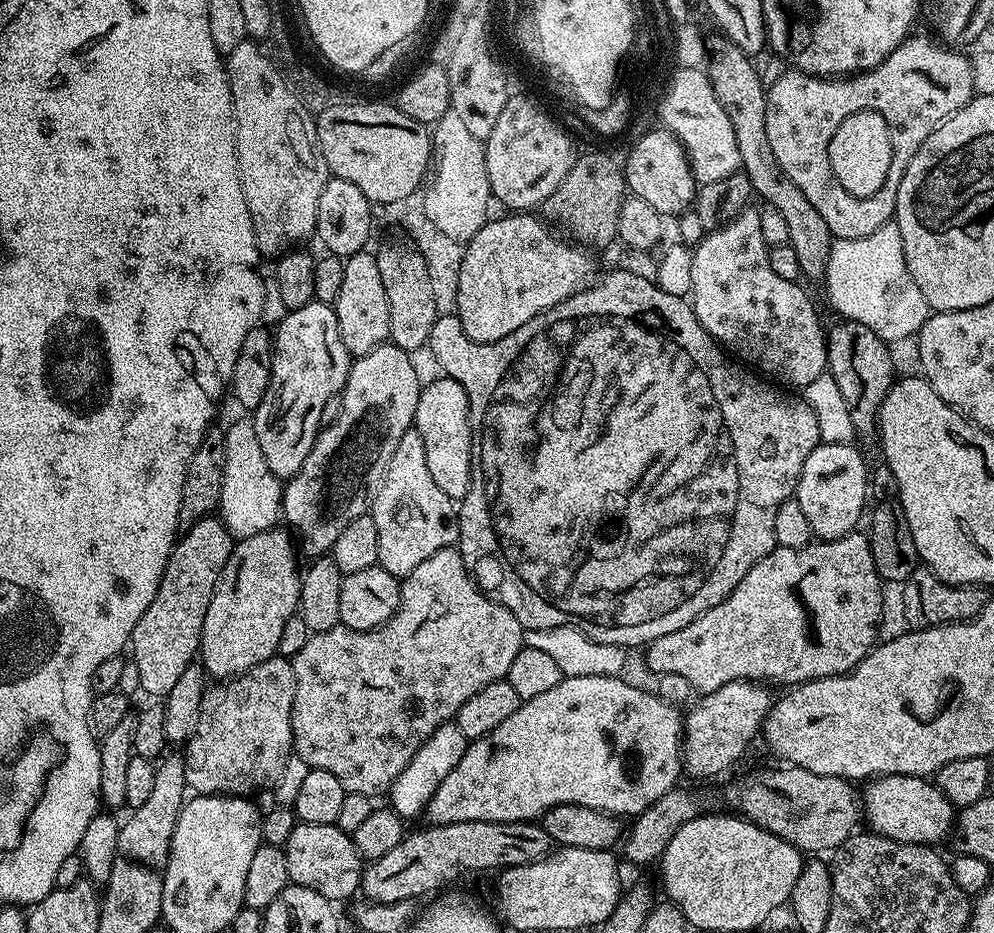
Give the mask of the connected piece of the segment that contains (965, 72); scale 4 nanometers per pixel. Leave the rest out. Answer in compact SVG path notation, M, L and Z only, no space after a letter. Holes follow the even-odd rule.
M917 34L909 35L908 39L904 41L903 44L898 45L894 51L889 54L887 58L885 58L877 68L871 68L868 72L861 72L859 74L849 74L843 78L829 78L827 76L811 76L810 74L806 74L805 72L797 72L795 70L784 70L788 72L784 72L780 77L777 78L773 84L769 83L766 88L766 138L770 138L770 150L774 150L774 158L778 162L778 166L782 166L782 170L788 177L790 178L790 182L794 182L794 186L798 186L798 190L802 190L802 194L806 194L806 198L810 202L810 206L814 206L814 210L818 210L818 214L822 214L822 222L826 222L826 226L832 231L833 237L842 239L842 240L857 240L858 238L866 238L866 234L874 234L874 230L878 230L883 226L884 223L891 221L896 214L896 199L898 198L898 186L902 182L902 174L906 174L906 166L910 166L910 158L914 158L914 154L918 154L918 150L922 146L922 142L926 142L926 138L930 138L930 134L934 134L934 130L938 130L938 126L942 126L942 122L946 122L948 119L952 117L954 113L958 110L962 110L971 100L974 98L974 93L976 92L975 84L974 84L974 74L972 73L972 61L966 55L963 56L963 51L957 50L955 47L949 46L939 39L933 38L931 40L928 36L916 36ZM859 111L878 111L882 114L882 118L886 120L886 126L889 127L890 138L892 139L893 146L893 158L890 161L890 170L889 173L886 174L885 182L882 184L882 188L878 190L877 193L873 194L872 197L855 197L854 194L847 193L846 190L839 185L838 179L835 178L834 174L831 172L830 161L827 158L827 147L830 145L830 138L834 137L834 132L838 129L838 126L842 125L842 122L849 118L852 114L858 114Z

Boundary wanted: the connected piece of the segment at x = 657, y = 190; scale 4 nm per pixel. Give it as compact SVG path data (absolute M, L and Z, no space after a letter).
M656 126L653 132L640 136L636 145L622 160L622 171L627 191L642 198L649 206L654 206L665 218L679 217L693 207L698 185L688 165L688 155L678 142L675 134L663 126Z

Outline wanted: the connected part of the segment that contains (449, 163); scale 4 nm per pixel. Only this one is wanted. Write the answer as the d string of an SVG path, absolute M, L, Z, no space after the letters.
M449 110L432 128L434 169L423 191L426 213L452 240L467 243L488 220L488 204L492 195L483 141L472 135L456 113Z

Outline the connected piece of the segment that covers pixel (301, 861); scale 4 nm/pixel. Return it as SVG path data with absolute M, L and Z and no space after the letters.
M297 823L290 838L282 845L286 854L288 879L298 886L306 886L322 898L333 902L348 900L360 892L360 880L364 877L365 861L358 854L351 835L337 828L335 824Z

